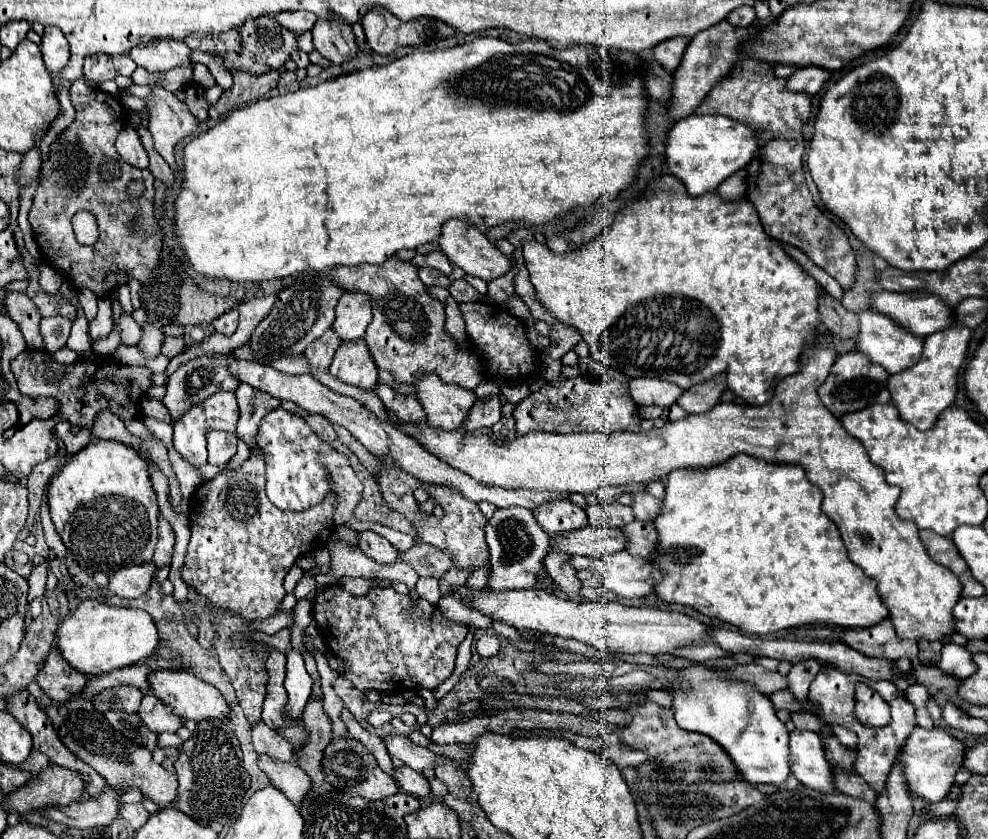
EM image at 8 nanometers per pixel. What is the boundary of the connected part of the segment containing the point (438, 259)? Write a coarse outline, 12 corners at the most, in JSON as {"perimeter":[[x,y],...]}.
{"perimeter":[[440,251],[416,255],[416,267],[432,267],[444,275],[452,273],[452,263]]}

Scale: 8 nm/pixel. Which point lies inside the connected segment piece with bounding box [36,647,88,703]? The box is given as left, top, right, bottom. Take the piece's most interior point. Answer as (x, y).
(58, 680)

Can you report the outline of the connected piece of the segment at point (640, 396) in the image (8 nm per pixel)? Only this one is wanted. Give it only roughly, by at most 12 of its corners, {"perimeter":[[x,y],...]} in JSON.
{"perimeter":[[630,379],[634,403],[668,407],[682,393],[678,385]]}

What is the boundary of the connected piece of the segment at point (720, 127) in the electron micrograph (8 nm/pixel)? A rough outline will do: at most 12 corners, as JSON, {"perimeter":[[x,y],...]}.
{"perimeter":[[690,115],[666,139],[688,195],[716,191],[760,151],[754,131]]}

